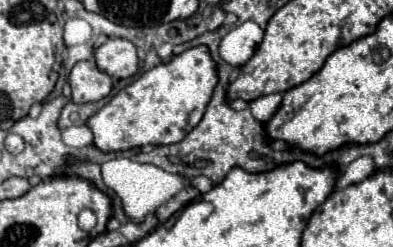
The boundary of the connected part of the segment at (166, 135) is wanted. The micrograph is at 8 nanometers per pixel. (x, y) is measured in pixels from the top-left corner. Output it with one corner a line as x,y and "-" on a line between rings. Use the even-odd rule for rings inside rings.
204,46
190,48
178,56
174,56
168,64
160,64
148,72
144,72
138,80
122,88
104,108
100,108
94,116
88,118
86,126
94,134
94,146
100,152
124,152
148,144
176,144
180,142
200,120
210,102
212,90
216,86
216,64
212,62
208,50

